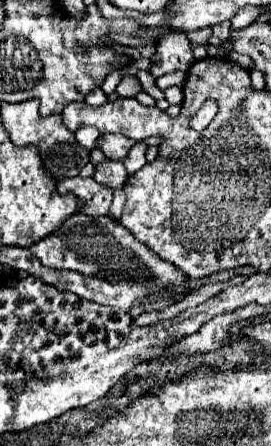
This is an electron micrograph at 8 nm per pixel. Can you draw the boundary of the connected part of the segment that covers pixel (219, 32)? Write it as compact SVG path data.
M223 21L223 23L219 23L219 25L213 27L213 35L209 37L209 43L221 45L223 41L227 41L229 33L231 33L231 23L229 21Z

